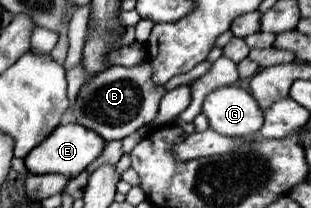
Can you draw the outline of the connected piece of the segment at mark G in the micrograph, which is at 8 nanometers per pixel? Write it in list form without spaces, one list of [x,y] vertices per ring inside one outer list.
[[[224,86],[208,94],[202,114],[214,132],[234,138],[254,136],[264,124],[264,114],[254,96],[238,86]]]

